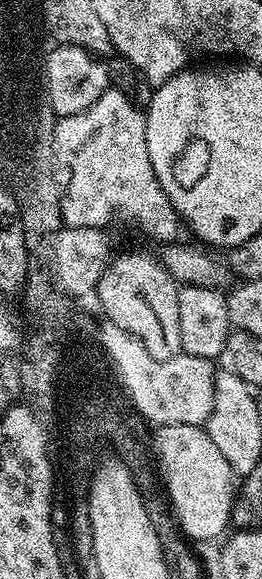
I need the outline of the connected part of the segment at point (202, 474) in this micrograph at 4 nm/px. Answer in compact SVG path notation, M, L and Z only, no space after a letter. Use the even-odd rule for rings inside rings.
M165 424L156 432L153 436L153 452L157 457L157 468L184 537L192 541L218 541L228 531L227 523L232 523L233 505L237 499L237 484L229 462L225 462L225 454L217 450L213 438L209 438L203 426Z

